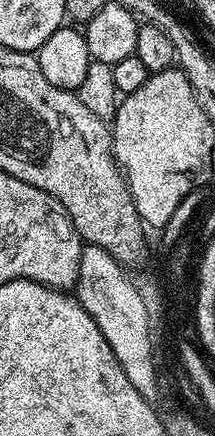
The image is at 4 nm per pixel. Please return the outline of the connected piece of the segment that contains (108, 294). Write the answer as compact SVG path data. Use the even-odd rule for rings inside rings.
M85 245L80 251L78 260L74 296L86 308L86 312L90 312L90 316L106 336L116 359L130 376L134 388L138 388L138 392L146 401L153 403L156 382L153 382L144 307L141 305L140 298L129 290L126 284L128 279L121 263L112 258L110 252L97 246Z

